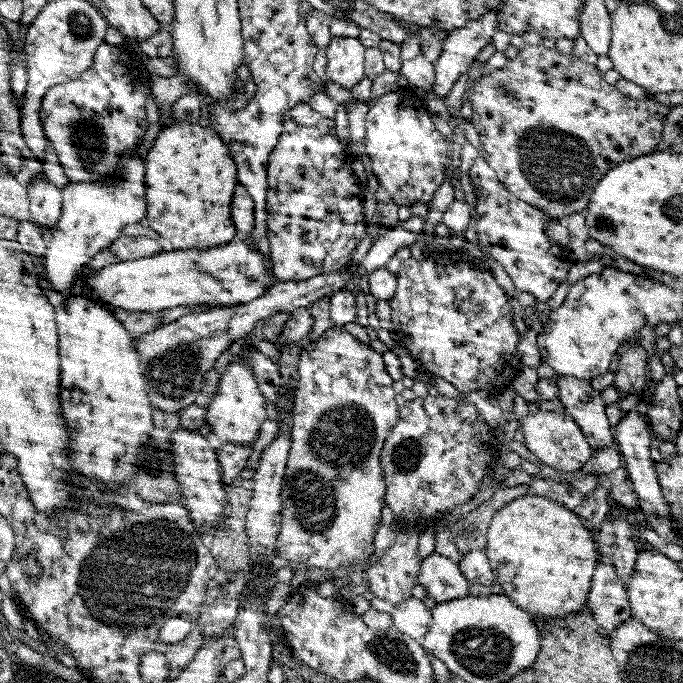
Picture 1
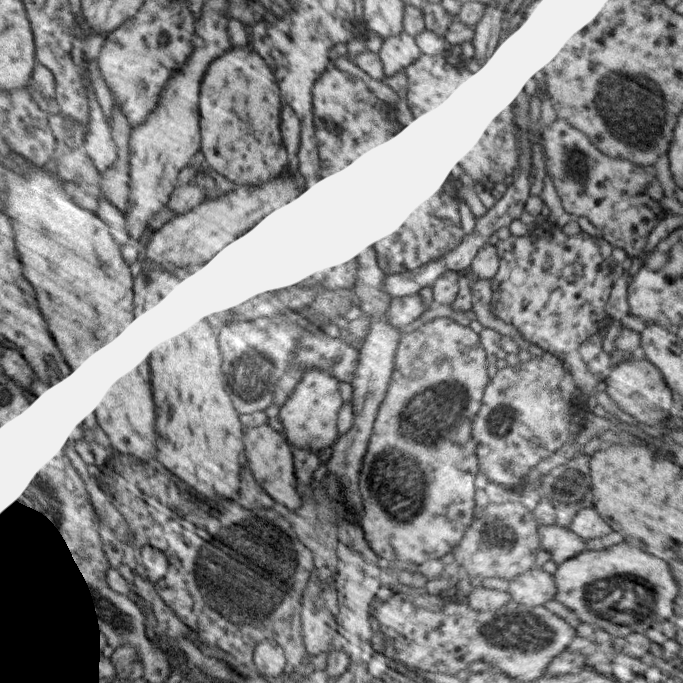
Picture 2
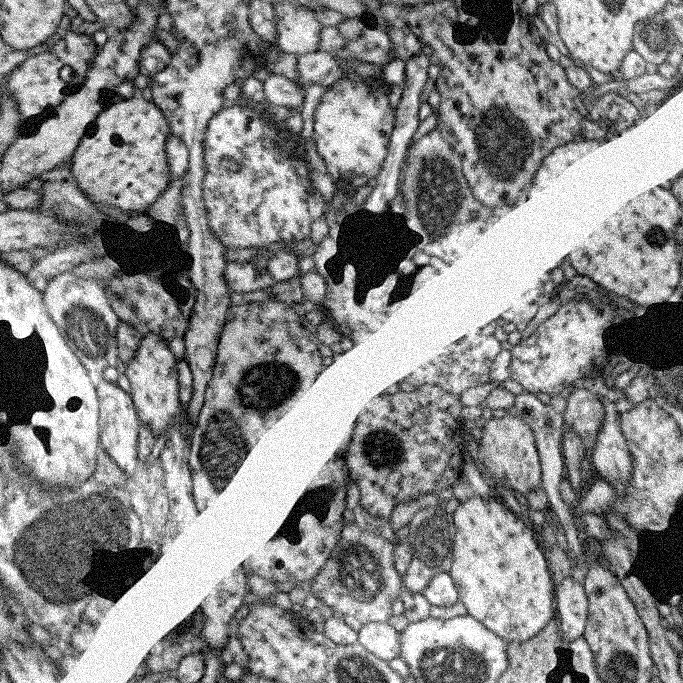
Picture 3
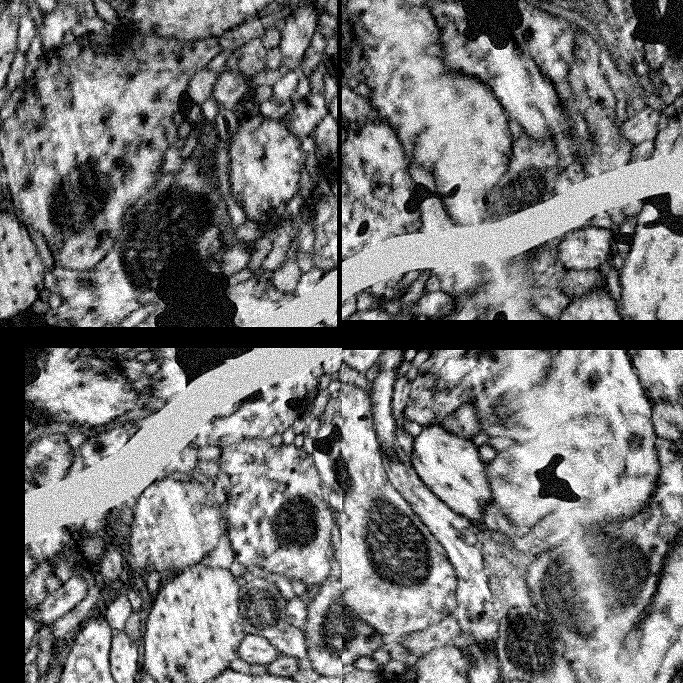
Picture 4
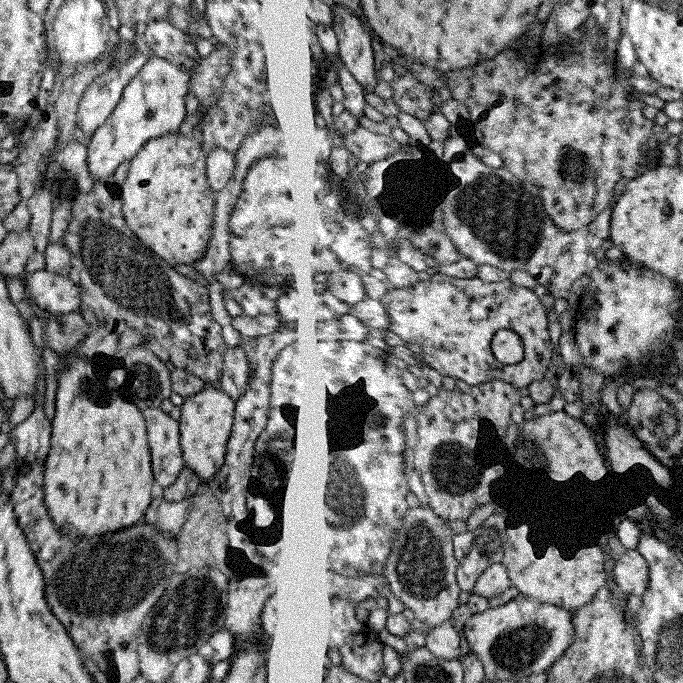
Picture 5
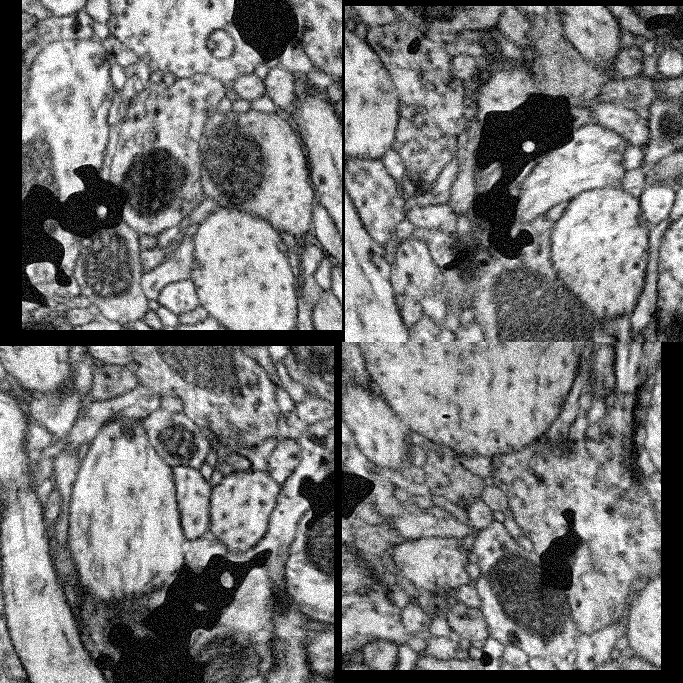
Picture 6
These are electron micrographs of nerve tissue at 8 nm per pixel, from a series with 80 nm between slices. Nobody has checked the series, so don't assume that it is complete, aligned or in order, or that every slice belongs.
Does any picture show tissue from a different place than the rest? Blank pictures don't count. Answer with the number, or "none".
none

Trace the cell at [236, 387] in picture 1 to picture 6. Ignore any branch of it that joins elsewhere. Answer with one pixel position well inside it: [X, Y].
[241, 502]

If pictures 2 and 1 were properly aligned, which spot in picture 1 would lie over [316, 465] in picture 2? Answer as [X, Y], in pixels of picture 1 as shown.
[238, 470]

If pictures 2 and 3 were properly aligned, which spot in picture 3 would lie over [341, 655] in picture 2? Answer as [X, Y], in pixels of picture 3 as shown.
[194, 668]

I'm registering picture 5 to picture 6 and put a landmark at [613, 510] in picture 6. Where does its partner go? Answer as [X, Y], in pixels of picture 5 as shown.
[596, 110]

